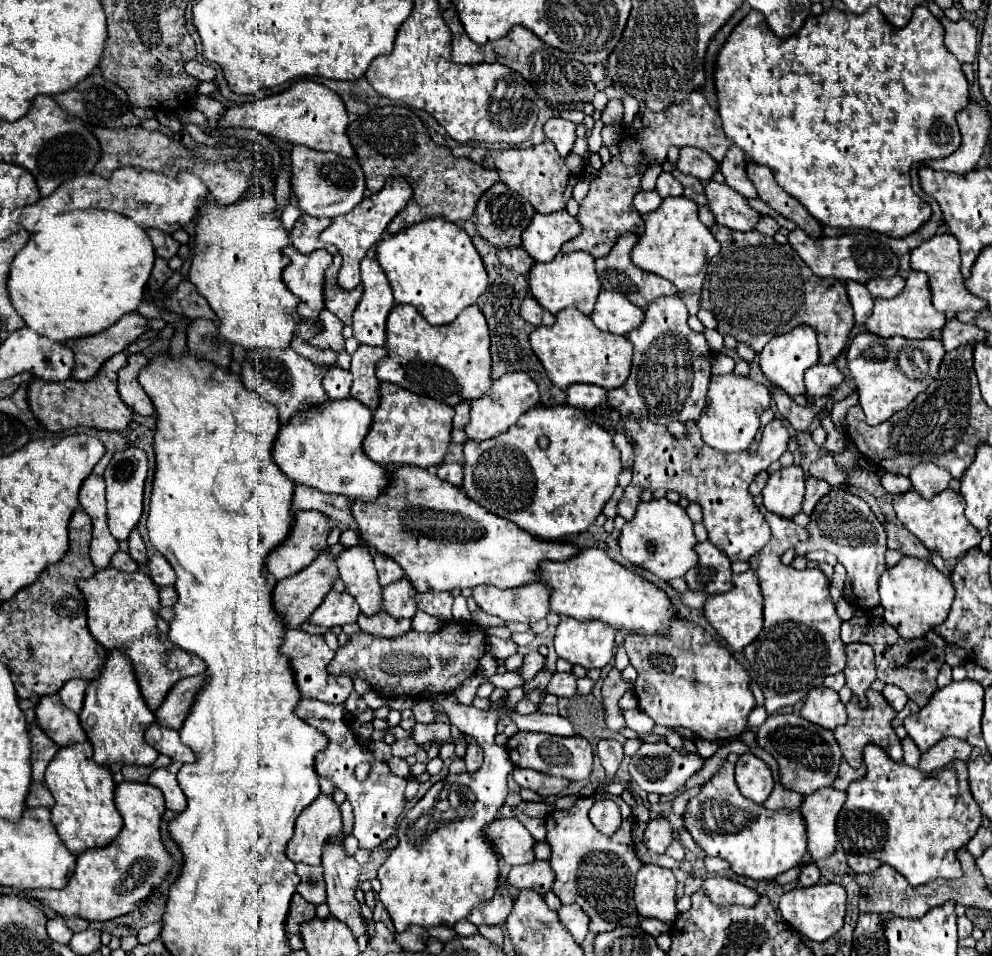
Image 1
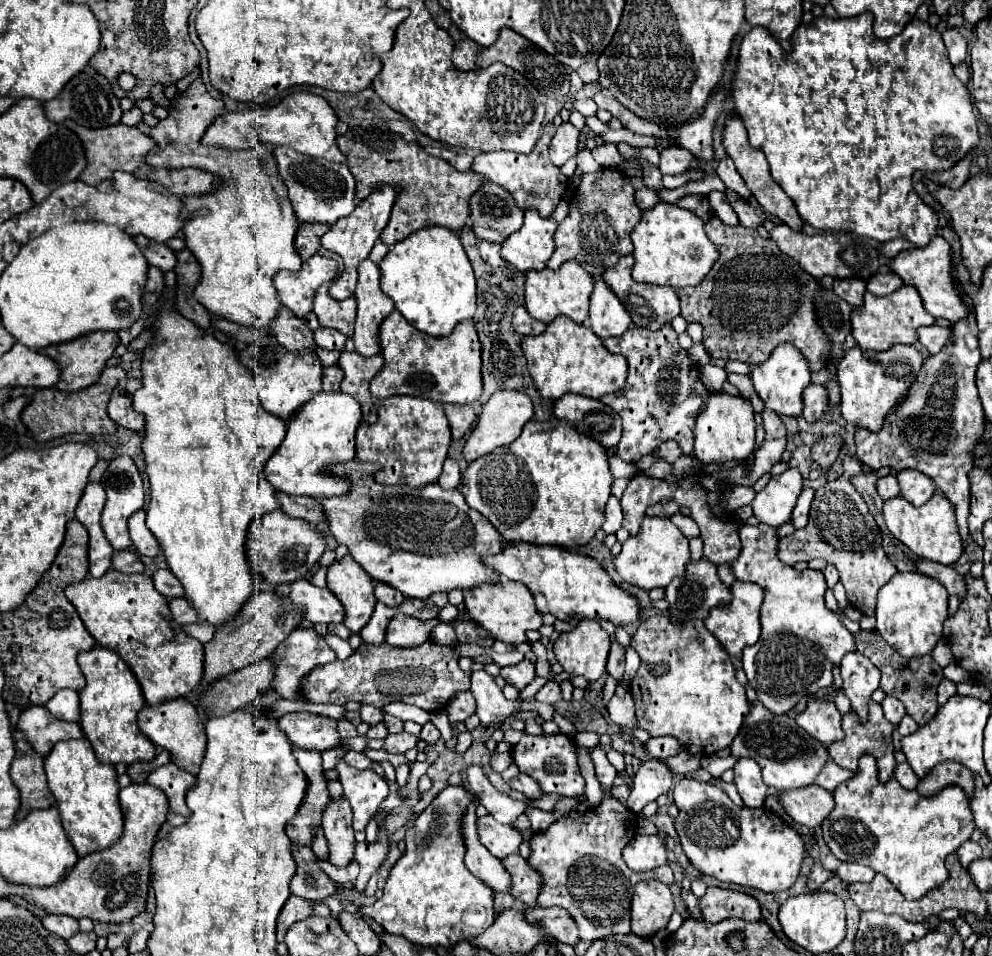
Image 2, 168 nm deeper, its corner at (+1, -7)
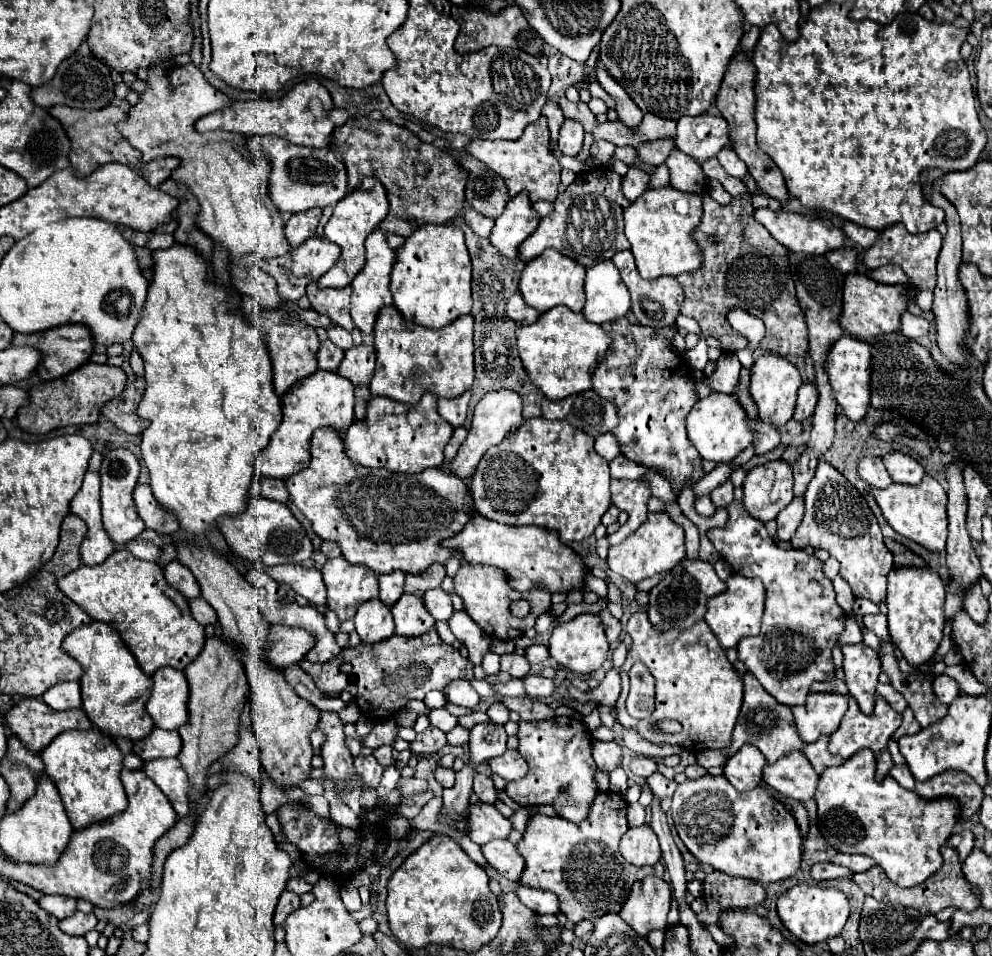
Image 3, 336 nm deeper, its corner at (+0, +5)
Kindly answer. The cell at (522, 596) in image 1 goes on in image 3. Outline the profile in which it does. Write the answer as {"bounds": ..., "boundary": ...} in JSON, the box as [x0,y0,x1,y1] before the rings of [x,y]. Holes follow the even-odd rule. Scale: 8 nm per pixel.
{"bounds":[454,563,552,641],"boundary":[[[462,563],[460,571],[456,573],[454,593],[464,601],[466,613],[482,627],[482,631],[488,637],[496,637],[496,639],[502,639],[502,641],[518,639],[518,637],[524,635],[526,629],[534,627],[536,617],[550,607],[550,597],[552,597],[550,591],[546,591],[546,587],[538,587],[538,591],[528,591],[526,595],[520,593],[520,591],[514,591],[514,589],[508,587],[506,577],[498,569],[486,567],[486,565],[470,565],[470,563]],[[522,597],[526,597],[530,601],[532,611],[530,611],[528,617],[518,619],[518,617],[510,615],[510,603],[514,603],[516,599],[522,599]]]}

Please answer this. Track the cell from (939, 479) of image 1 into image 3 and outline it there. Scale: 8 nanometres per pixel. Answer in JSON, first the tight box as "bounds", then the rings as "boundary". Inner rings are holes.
{"bounds":[882,451,924,485],"boundary":[[[898,451],[886,453],[886,455],[882,457],[882,461],[884,461],[884,465],[886,465],[890,477],[892,477],[896,483],[918,485],[918,483],[922,481],[922,477],[924,477],[922,465],[920,465],[916,459],[912,459],[910,455],[906,455],[906,453],[898,453]]]}

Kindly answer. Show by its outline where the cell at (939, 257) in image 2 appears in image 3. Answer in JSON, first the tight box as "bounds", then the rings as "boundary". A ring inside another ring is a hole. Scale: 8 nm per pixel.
{"bounds":[862,223,942,311],"boundary":[[[896,223],[896,225],[890,225],[880,231],[880,237],[876,239],[876,243],[870,249],[866,249],[862,263],[868,269],[878,269],[886,263],[902,267],[904,273],[910,277],[910,281],[916,287],[916,295],[914,295],[916,305],[922,311],[930,311],[932,309],[932,291],[936,285],[936,259],[938,259],[940,247],[942,247],[942,235],[936,229],[932,229],[928,233],[912,235],[906,231],[906,227],[902,227],[902,223]]]}

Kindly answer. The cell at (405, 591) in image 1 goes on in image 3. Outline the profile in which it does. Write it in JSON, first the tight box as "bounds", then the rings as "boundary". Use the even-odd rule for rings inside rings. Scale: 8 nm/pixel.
{"bounds":[354,599,394,645],"boundary":[[[370,599],[362,603],[362,607],[358,607],[354,615],[354,625],[360,641],[366,645],[380,643],[394,635],[394,621],[390,609],[382,605],[380,599]]]}

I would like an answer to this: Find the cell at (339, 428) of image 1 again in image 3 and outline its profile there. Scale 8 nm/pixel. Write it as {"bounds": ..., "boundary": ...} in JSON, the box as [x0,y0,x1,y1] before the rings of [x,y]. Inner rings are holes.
{"bounds":[256,369,354,479],"boundary":[[[318,369],[316,375],[308,375],[306,379],[294,383],[286,395],[282,395],[282,423],[276,433],[270,437],[268,447],[264,447],[256,457],[256,471],[272,477],[284,479],[302,469],[306,469],[310,455],[310,437],[318,427],[334,427],[348,429],[354,421],[354,385],[330,371]]]}

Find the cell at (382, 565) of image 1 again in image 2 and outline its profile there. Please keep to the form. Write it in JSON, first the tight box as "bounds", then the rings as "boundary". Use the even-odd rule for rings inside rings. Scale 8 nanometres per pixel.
{"bounds":[375,583,405,609],"boundary":[[[375,583],[375,597],[393,609],[397,609],[405,599],[401,591],[393,591],[393,587],[385,587],[385,583]]]}

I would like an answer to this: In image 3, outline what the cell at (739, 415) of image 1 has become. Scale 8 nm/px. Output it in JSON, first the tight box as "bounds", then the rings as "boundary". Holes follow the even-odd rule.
{"bounds":[686,393,754,463],"boundary":[[[710,393],[708,397],[698,399],[698,403],[692,407],[692,411],[686,417],[686,429],[688,429],[688,439],[696,447],[700,457],[714,463],[732,461],[754,439],[746,423],[746,411],[734,399],[734,395],[724,395],[724,393]]]}

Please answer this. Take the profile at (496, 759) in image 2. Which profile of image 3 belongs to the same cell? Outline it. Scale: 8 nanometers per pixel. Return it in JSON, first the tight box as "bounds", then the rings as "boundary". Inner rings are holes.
{"bounds":[488,749,526,781],"boundary":[[[508,749],[504,755],[494,757],[488,763],[490,763],[490,769],[496,775],[504,777],[506,781],[514,781],[514,779],[520,779],[522,775],[526,775],[526,761],[514,749]]]}

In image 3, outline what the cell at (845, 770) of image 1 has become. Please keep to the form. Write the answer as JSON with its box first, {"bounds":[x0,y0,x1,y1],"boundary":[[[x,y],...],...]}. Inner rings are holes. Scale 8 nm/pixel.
{"bounds":[804,737,844,773],"boundary":[[[822,737],[822,739],[818,739],[816,743],[806,745],[806,747],[804,747],[804,755],[808,755],[808,761],[810,761],[812,767],[816,769],[816,773],[822,773],[826,767],[842,765],[842,763],[844,763],[842,757],[832,755],[832,753],[828,751],[828,737]]]}

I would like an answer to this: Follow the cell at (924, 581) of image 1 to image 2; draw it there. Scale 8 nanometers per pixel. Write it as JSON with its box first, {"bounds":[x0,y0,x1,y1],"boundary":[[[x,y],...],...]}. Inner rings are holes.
{"bounds":[877,571,949,659],"boundary":[[[917,571],[913,573],[897,573],[891,577],[891,581],[887,581],[877,597],[877,633],[903,657],[911,659],[911,657],[921,657],[933,651],[935,643],[943,637],[943,621],[947,619],[947,599],[949,593],[945,591],[945,587],[941,587],[941,583],[937,583],[935,579],[929,579]]]}

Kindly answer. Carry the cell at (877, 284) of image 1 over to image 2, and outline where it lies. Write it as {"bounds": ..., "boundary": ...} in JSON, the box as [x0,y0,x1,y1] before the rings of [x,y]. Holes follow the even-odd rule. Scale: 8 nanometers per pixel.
{"bounds":[867,273,903,297],"boundary":[[[877,273],[867,281],[867,291],[877,297],[891,295],[901,287],[903,287],[903,279],[895,273]]]}

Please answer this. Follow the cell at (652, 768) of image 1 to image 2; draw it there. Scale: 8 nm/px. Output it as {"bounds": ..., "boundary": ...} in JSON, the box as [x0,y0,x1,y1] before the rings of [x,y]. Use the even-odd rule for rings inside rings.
{"bounds":[627,759,673,813],"boundary":[[[645,759],[635,777],[633,777],[633,791],[627,801],[627,807],[633,813],[639,813],[649,801],[655,801],[659,795],[665,795],[673,789],[673,773],[671,769],[659,759]]]}

